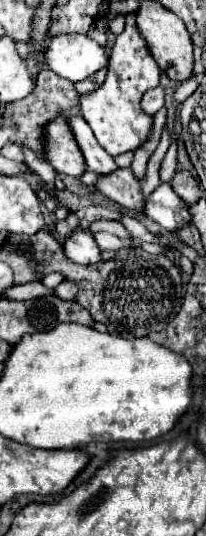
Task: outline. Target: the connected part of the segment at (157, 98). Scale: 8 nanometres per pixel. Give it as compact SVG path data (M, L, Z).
M155 87L155 89L149 89L145 95L143 95L143 101L141 101L141 109L149 115L155 115L161 107L165 105L165 89L163 87Z

